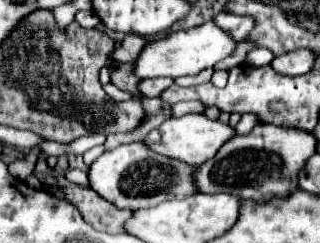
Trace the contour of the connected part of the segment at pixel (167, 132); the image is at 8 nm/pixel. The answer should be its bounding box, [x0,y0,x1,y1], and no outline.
[145,114,235,168]

